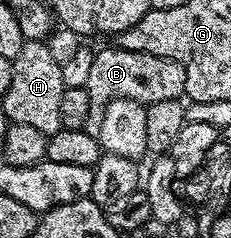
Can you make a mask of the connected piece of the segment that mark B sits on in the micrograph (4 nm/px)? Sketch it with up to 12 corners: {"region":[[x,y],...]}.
{"region":[[115,45],[92,57],[90,105],[180,99],[186,69]]}

